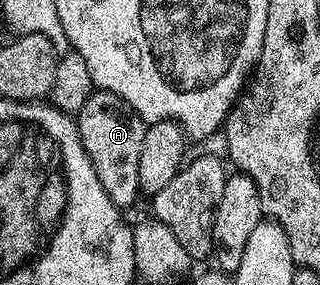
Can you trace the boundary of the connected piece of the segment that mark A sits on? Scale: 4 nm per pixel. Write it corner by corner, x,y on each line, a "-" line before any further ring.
97,90
76,113
76,123
84,151
111,202
121,210
132,207
141,195
138,163
147,125
121,97

